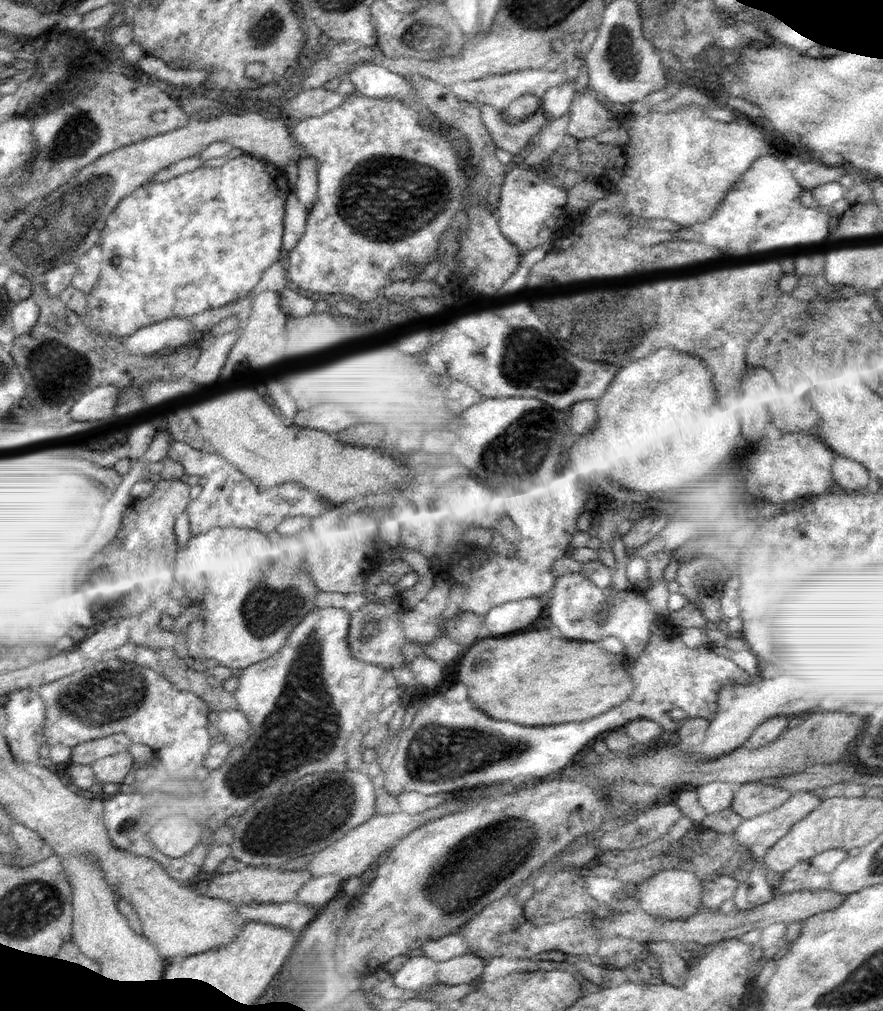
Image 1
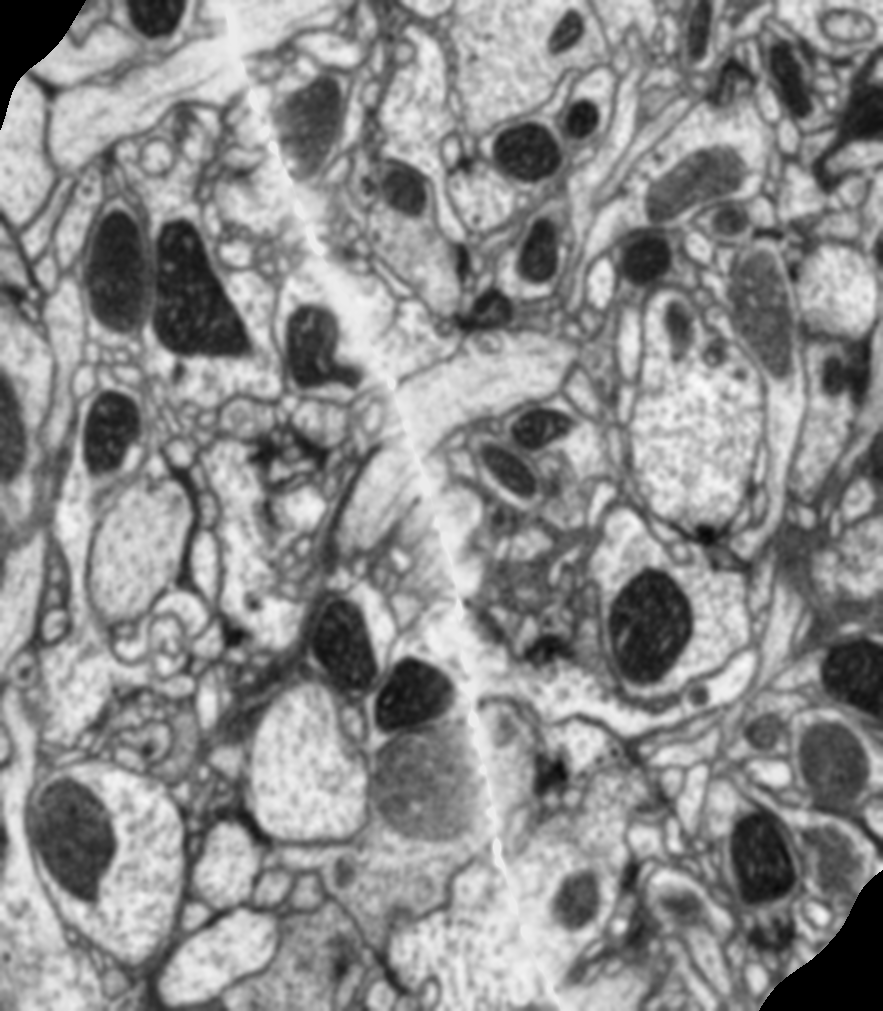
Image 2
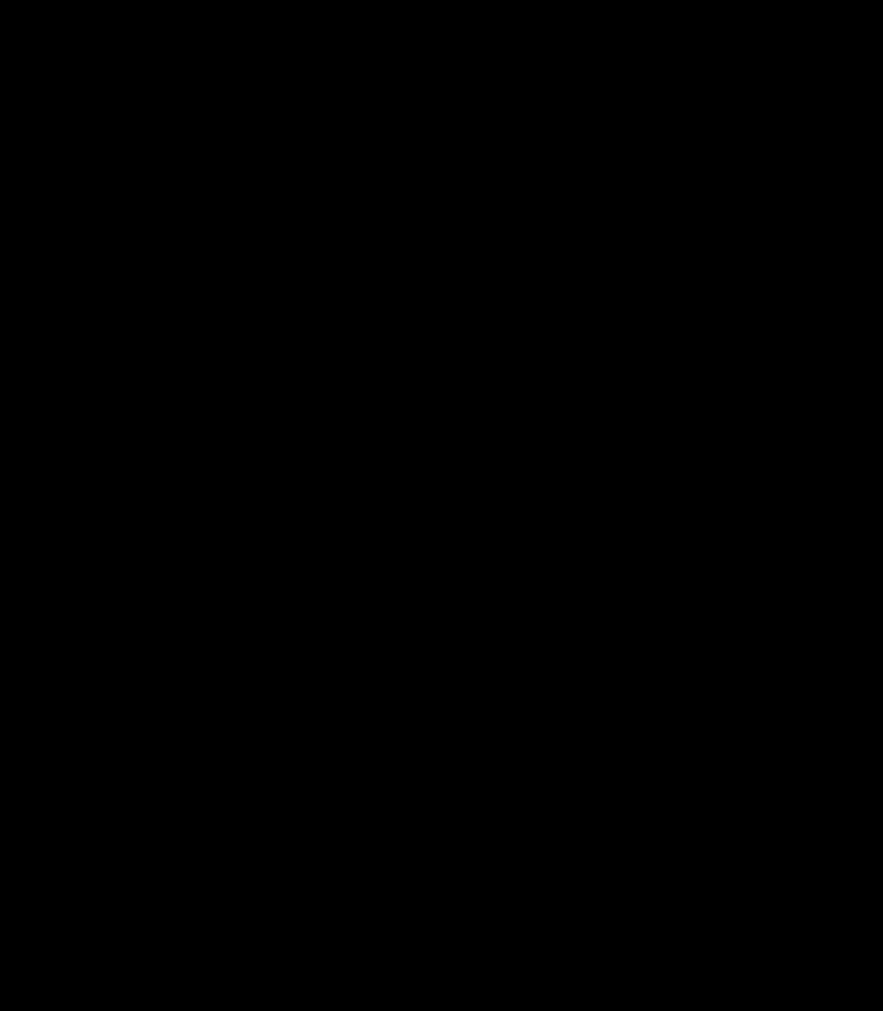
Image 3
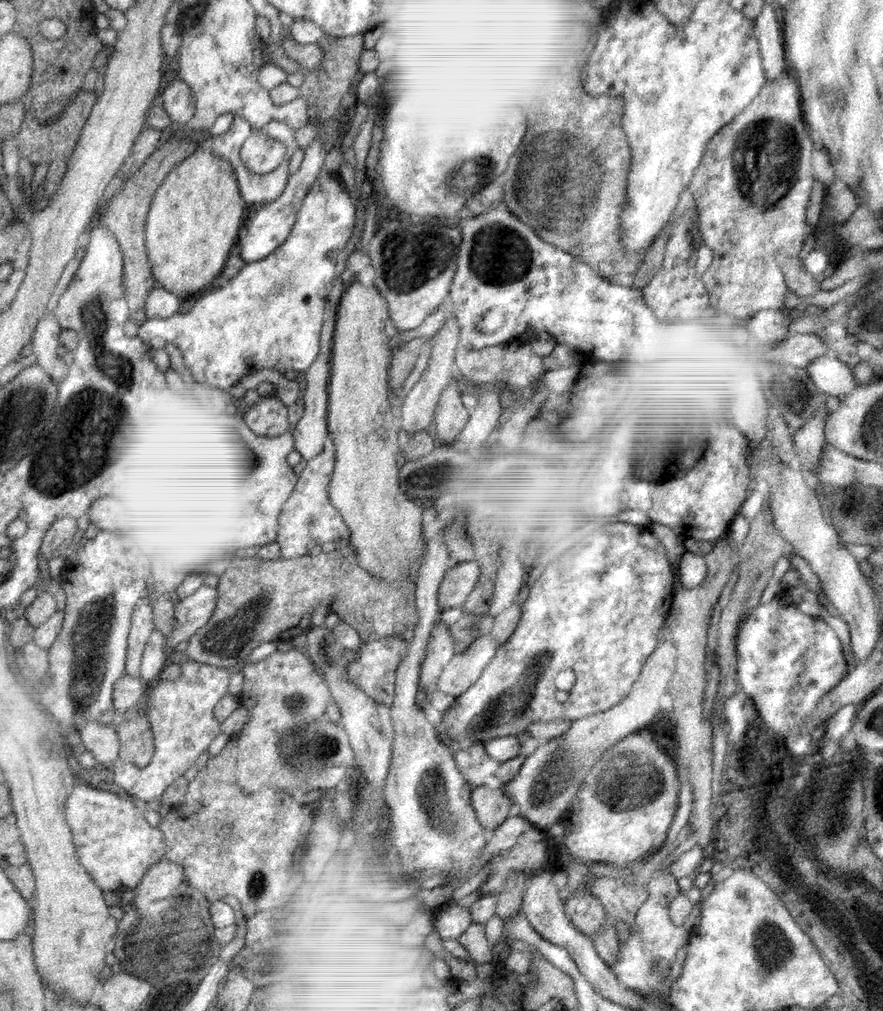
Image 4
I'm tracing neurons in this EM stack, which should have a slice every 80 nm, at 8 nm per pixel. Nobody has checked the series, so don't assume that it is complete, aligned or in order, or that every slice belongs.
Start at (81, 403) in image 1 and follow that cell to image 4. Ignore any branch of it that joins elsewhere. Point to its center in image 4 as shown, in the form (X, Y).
(440, 648)

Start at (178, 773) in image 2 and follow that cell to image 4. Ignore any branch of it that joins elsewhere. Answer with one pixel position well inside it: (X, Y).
(323, 89)

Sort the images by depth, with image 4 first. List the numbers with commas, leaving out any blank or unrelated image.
4, 2, 1

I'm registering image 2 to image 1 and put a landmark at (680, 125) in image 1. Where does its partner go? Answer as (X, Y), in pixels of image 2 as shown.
(590, 924)

